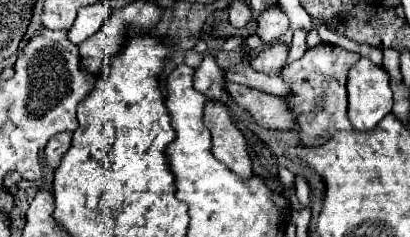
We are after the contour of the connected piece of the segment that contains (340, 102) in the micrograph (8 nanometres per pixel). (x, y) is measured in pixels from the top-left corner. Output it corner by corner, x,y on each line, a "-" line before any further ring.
320,44
312,50
306,50
306,54
286,66
282,70
282,78
290,84
294,90
290,98
286,98
288,108
296,114
298,126
300,126
300,140
304,146
322,146
326,140
330,140
330,134
338,130
352,130
352,124
348,120
348,96
346,96
346,80
348,70
352,64
356,64
360,56
356,52
348,52
338,46

